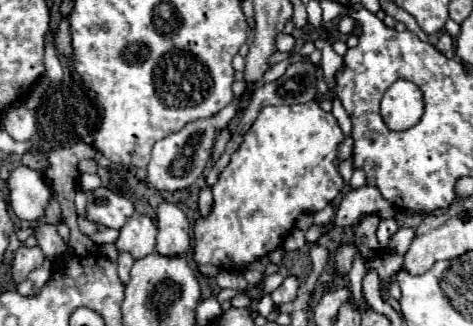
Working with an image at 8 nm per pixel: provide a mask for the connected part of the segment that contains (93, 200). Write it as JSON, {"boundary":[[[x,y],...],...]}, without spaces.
{"boundary":[[[100,186],[98,190],[88,192],[88,218],[92,222],[120,230],[132,214],[134,214],[132,200],[114,194],[112,190]]]}

